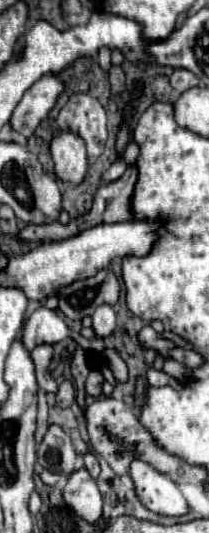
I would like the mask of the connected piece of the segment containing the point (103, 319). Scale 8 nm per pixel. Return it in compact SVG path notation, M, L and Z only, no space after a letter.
M100 305L92 315L92 329L98 337L108 337L114 325L114 309L112 305Z

